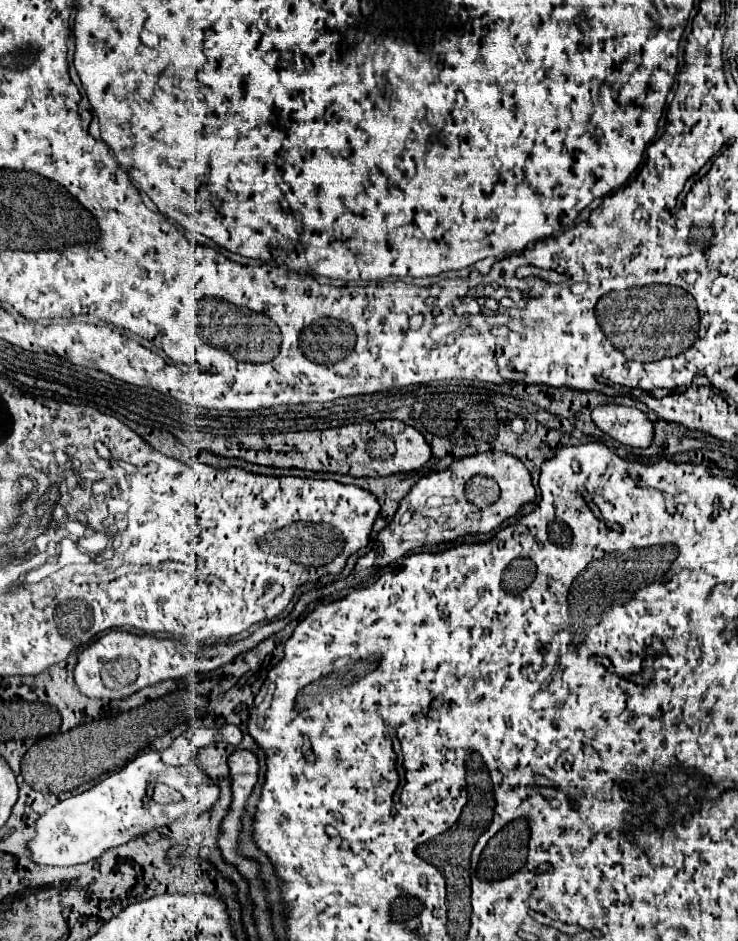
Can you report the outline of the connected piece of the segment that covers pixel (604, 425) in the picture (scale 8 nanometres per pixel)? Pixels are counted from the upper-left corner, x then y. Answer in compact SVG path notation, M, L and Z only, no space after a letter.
M597 405L591 411L593 423L629 447L649 447L653 441L653 423L635 407L625 405Z

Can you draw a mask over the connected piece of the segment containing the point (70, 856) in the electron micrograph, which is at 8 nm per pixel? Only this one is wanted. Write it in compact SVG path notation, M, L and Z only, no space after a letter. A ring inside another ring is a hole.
M157 751L143 753L129 761L123 769L113 771L109 777L99 781L85 793L73 795L65 801L59 801L55 807L41 813L35 821L35 837L27 843L31 861L37 865L57 865L71 867L87 863L101 857L103 851L123 845L135 837L145 835L151 829L167 825L179 817L191 813L207 811L219 797L219 787L207 779L207 775L195 765L169 767L161 761ZM165 783L177 787L183 793L183 801L177 805L159 805L153 801L153 787Z

